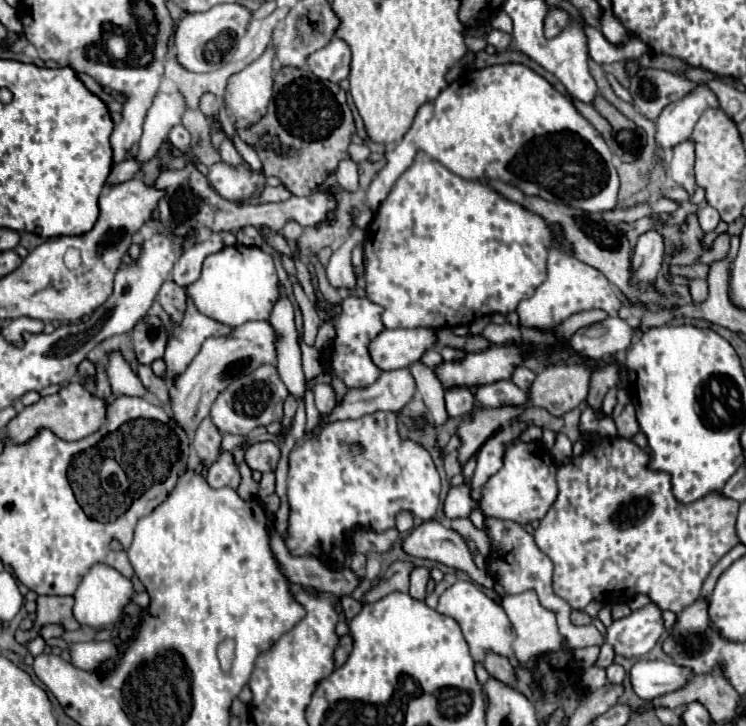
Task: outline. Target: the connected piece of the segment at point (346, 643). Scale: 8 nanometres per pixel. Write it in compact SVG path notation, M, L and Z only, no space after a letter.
M341 636L339 646L335 650L335 662L337 662L337 666L343 666L345 664L345 660L351 654L351 650L353 650L353 638L351 636Z

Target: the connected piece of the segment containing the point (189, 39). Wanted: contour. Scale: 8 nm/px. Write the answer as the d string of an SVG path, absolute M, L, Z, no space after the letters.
M219 4L207 12L185 16L175 32L175 48L177 62L189 72L213 72L227 64L233 48L241 40L251 20L251 12L247 12L239 4Z

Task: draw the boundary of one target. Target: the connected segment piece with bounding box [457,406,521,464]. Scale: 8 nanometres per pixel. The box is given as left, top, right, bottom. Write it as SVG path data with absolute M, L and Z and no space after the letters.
M477 406L473 416L463 422L457 430L459 438L463 440L463 446L459 448L459 462L465 464L469 456L473 456L485 440L489 440L499 426L505 426L507 422L511 422L517 414L521 412L521 408L483 408Z

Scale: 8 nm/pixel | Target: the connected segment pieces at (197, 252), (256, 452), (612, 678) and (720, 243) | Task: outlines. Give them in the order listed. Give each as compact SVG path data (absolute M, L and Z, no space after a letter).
M213 234L209 240L185 248L183 254L179 256L179 260L177 260L175 266L173 266L173 280L175 280L179 286L183 286L183 288L189 286L191 282L195 282L195 280L201 276L203 260L205 260L207 256L219 252L224 246L221 236L219 236L219 234Z
M257 442L247 448L245 462L251 470L271 472L277 468L279 462L279 446L273 442Z
M611 664L607 668L607 682L609 684L621 684L625 678L625 670L619 664Z
M721 234L721 236L713 242L711 250L701 256L701 260L715 260L715 258L719 260L719 258L723 258L723 256L727 254L727 250L729 250L729 234Z

